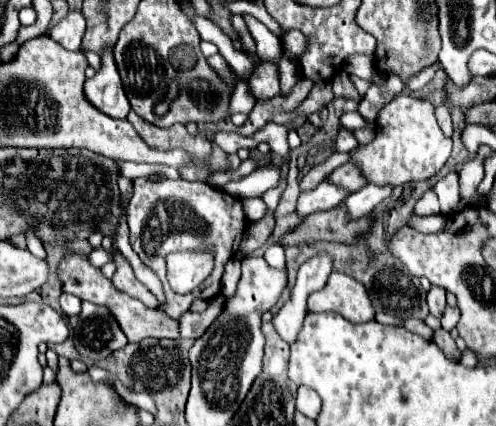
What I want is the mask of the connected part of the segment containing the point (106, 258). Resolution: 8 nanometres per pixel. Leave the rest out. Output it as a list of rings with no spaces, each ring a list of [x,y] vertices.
[[[99,246],[99,248],[93,249],[93,252],[89,254],[89,260],[91,260],[91,264],[95,268],[101,268],[103,264],[113,260],[113,250],[105,250],[103,246]]]

